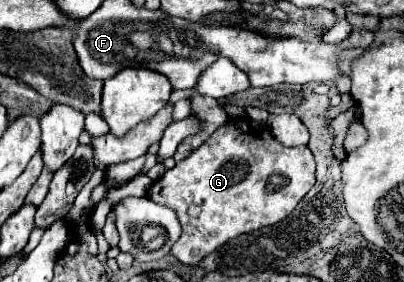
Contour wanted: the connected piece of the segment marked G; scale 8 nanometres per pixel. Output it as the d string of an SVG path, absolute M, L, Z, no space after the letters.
M240 118L222 124L198 150L180 160L174 168L166 170L162 178L152 182L148 196L150 200L172 208L182 224L182 236L172 246L172 254L182 264L198 264L206 254L214 252L228 240L284 220L314 184L316 164L308 146L288 148L278 144L266 124L260 122L260 126L256 126L248 118Z

